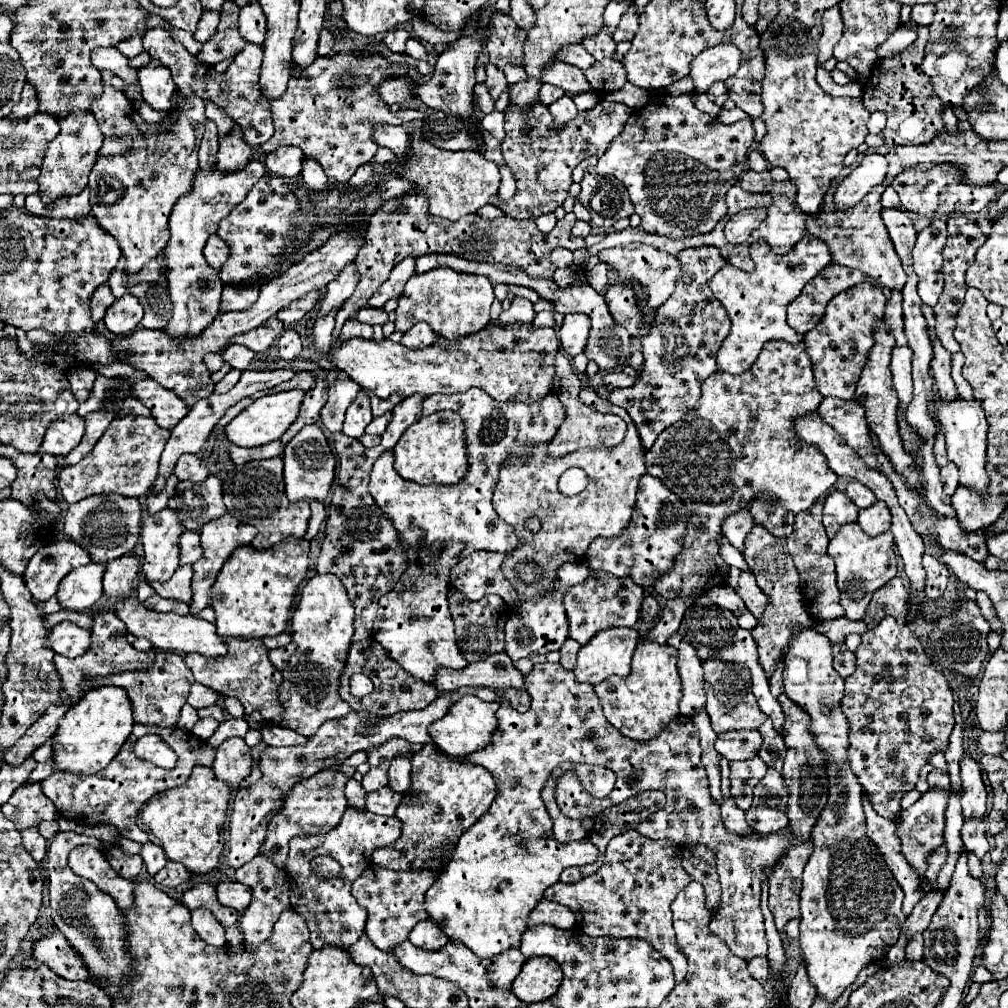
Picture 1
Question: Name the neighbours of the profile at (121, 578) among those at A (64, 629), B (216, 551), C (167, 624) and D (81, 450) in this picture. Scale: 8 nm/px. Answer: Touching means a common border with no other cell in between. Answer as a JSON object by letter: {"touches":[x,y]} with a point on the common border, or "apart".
{"A":"apart","B":"apart","C":{"touches":[125,596]},"D":"apart"}

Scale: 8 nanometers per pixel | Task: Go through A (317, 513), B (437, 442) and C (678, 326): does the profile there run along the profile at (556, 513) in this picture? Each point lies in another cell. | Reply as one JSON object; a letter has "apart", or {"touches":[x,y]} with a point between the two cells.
{"A":"apart","B":"apart","C":{"touches":[630,418]}}

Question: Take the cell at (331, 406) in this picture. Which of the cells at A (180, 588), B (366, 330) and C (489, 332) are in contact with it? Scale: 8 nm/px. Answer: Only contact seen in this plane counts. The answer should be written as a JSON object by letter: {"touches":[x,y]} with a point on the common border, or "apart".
{"A":"apart","B":"apart","C":{"touches":[355,382]}}

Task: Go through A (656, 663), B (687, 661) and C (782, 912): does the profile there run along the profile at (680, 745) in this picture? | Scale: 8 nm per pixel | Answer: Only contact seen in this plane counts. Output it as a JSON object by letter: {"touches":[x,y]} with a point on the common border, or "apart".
{"A":{"touches":[660,729]},"B":{"touches":[685,716]},"C":{"touches":[780,859]}}

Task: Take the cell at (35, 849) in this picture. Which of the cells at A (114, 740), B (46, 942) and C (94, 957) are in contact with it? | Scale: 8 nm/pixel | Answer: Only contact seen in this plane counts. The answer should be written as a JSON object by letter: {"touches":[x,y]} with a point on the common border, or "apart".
{"A":"apart","B":"apart","C":{"touches":[46,852]}}

